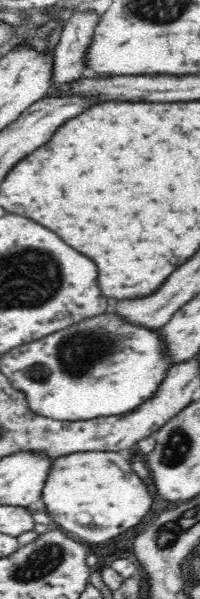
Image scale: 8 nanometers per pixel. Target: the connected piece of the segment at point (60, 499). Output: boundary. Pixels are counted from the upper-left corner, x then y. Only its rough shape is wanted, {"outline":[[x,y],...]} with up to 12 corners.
{"outline":[[120,452],[52,461],[38,505],[87,545],[153,495]]}

